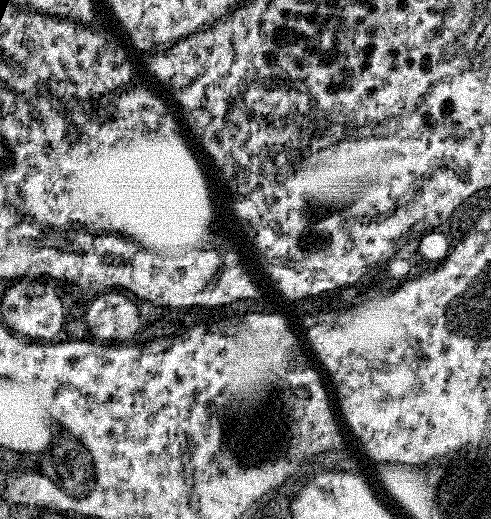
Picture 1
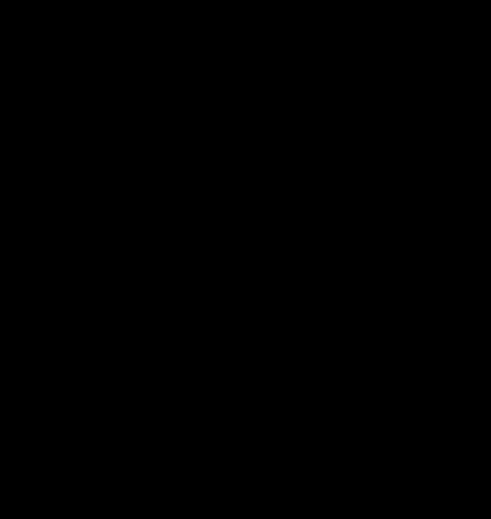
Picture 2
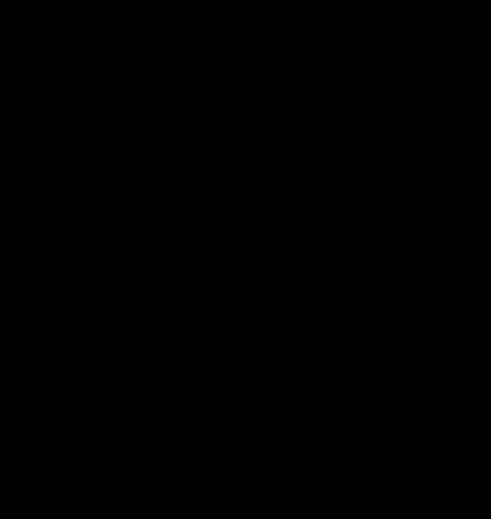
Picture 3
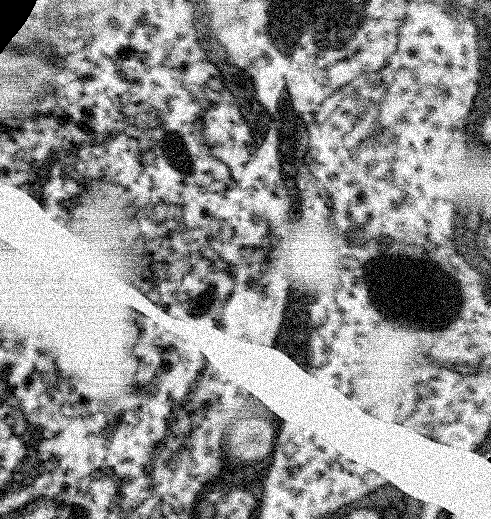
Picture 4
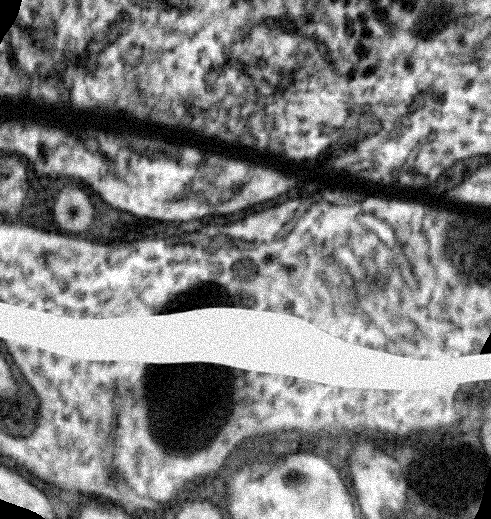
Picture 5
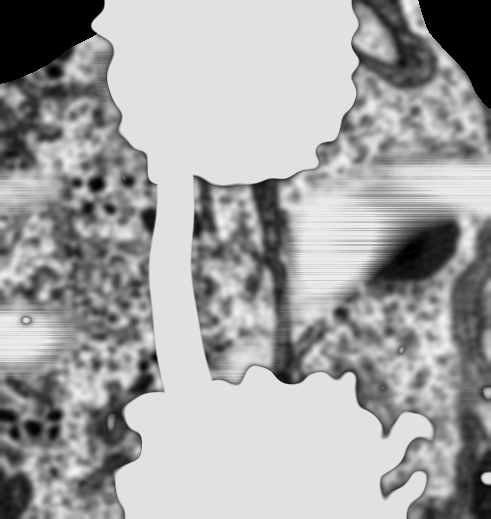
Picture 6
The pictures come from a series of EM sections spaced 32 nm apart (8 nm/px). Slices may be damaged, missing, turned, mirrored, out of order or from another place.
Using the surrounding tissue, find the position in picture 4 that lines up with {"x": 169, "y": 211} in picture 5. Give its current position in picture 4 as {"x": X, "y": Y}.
{"x": 275, "y": 299}

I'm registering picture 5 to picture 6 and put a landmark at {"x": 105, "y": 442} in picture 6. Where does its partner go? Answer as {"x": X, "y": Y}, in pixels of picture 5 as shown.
{"x": 380, "y": 117}

